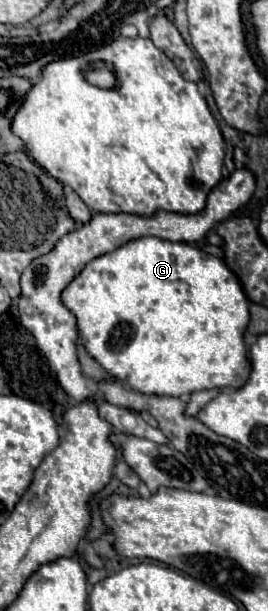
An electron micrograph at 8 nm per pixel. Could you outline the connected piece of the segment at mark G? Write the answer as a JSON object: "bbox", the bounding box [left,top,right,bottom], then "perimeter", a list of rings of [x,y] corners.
{"bbox":[62,236,250,396],"perimeter":[[[146,236],[140,240],[132,240],[130,244],[114,250],[112,254],[100,256],[86,264],[86,268],[68,284],[68,288],[62,292],[62,302],[76,314],[78,320],[78,332],[80,338],[86,340],[86,350],[108,370],[116,380],[128,382],[134,390],[144,394],[158,394],[158,396],[182,396],[192,394],[198,390],[210,390],[210,388],[240,388],[246,384],[246,344],[244,344],[244,332],[250,320],[248,312],[248,298],[244,292],[240,292],[240,280],[230,272],[230,268],[216,256],[208,256],[202,250],[188,246],[184,242],[166,242],[154,236]]]}

